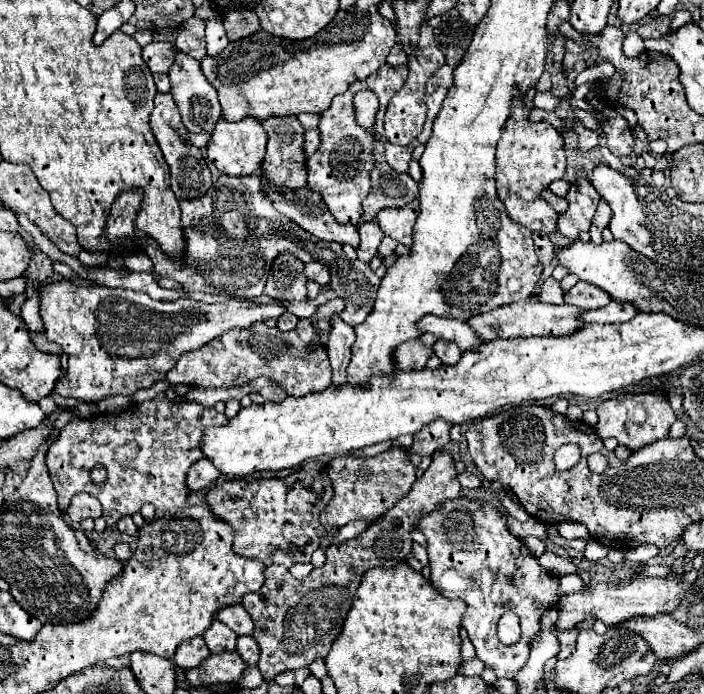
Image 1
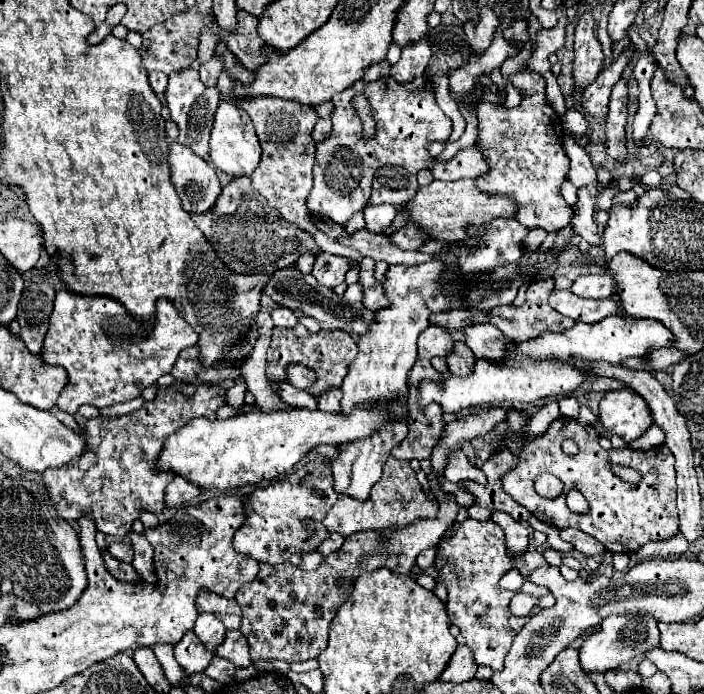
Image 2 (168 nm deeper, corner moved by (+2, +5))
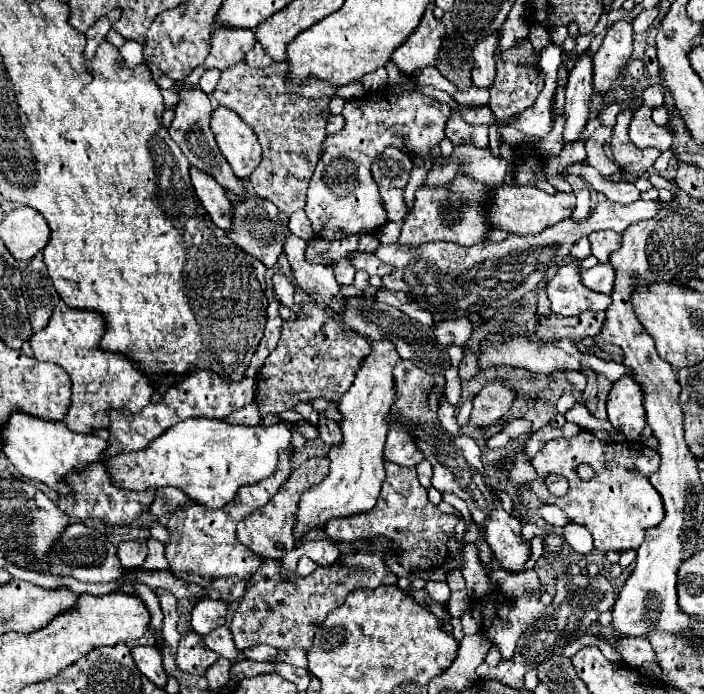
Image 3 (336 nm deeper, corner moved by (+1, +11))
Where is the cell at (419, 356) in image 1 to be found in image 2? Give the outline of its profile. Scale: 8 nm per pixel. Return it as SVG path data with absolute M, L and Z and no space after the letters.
M431 325L419 335L419 359L445 357L453 349L453 339L441 329Z

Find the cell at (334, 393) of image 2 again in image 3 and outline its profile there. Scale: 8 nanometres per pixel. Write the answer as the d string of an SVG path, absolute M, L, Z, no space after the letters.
M320 413L320 423L318 423L318 429L320 429L320 437L324 443L328 445L338 445L342 441L342 433L340 433L340 425L336 421L328 421L324 413Z

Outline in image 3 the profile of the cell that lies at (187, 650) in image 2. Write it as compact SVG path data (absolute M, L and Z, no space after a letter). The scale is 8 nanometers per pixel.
M194 631L184 633L180 643L178 643L178 653L176 653L176 665L186 671L186 673L194 673L194 675L204 675L206 669L218 659L216 653L212 653L202 637L198 637Z

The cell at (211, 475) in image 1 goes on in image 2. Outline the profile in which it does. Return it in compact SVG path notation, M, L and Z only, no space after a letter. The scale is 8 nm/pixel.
M175 477L165 491L165 503L167 507L175 507L181 503L187 503L191 499L195 499L201 493L201 487L195 487L195 483L187 483L187 479L183 477Z

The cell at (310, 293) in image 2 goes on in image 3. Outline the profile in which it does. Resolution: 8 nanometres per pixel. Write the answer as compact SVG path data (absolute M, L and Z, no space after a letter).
M350 297L346 311L342 313L344 327L370 337L370 341L382 341L384 337L390 339L396 345L396 351L402 359L410 359L416 367L420 367L426 373L444 373L450 367L450 357L446 347L442 347L434 337L434 327L426 327L418 321L412 321L408 315L400 313L396 307L390 307L386 303L378 303L374 299L366 297Z

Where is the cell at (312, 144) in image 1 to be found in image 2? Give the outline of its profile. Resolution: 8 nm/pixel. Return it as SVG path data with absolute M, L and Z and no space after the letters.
M319 119L313 127L313 141L323 141L331 133L331 121L329 119Z

